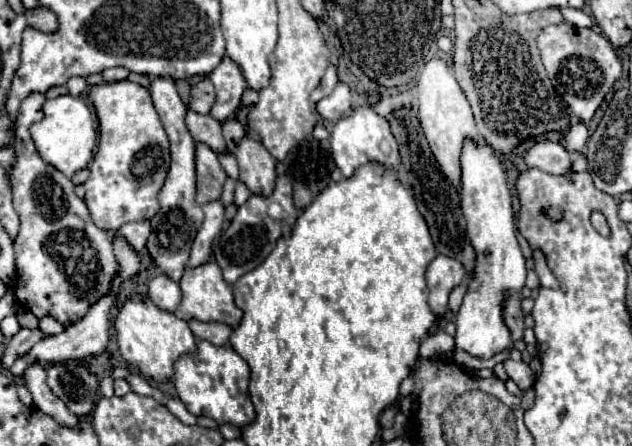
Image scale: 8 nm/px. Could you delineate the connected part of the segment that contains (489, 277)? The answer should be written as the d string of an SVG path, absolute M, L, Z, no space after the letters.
M465 142L461 154L463 188L461 208L467 222L469 242L475 248L475 268L469 274L467 294L457 314L457 348L467 350L477 358L491 358L497 352L511 346L511 334L503 320L503 304L507 294L519 294L525 286L525 258L517 244L515 214L511 208L511 192L507 186L507 174L499 158L489 146L475 146Z

